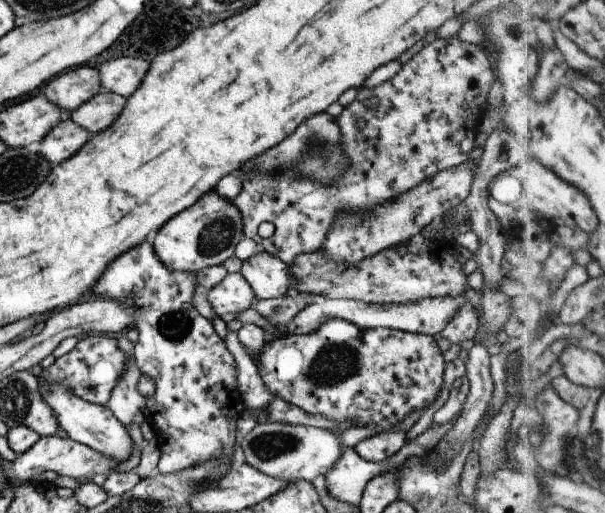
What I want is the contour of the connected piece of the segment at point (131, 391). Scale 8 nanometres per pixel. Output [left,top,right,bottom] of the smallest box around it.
[109,353,146,425]

